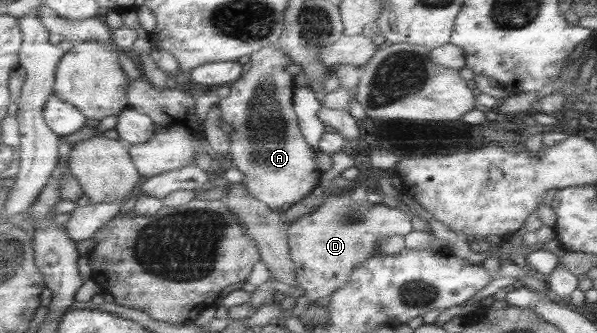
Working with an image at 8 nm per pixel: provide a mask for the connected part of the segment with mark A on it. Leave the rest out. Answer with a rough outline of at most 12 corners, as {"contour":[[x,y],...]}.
{"contour":[[277,43],[216,104],[228,155],[269,209],[304,200],[322,172],[298,127]]}

